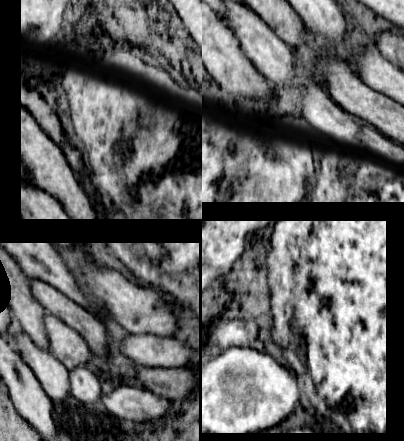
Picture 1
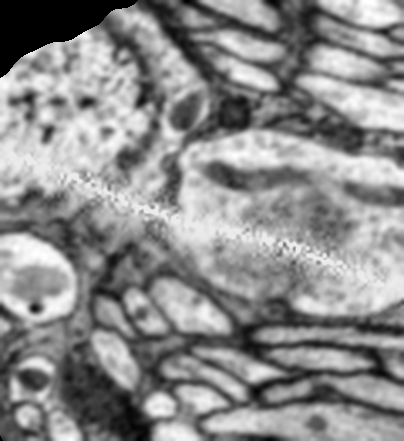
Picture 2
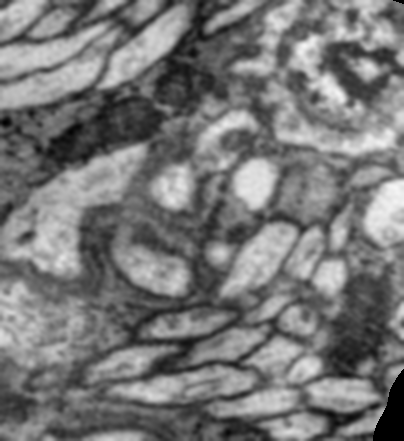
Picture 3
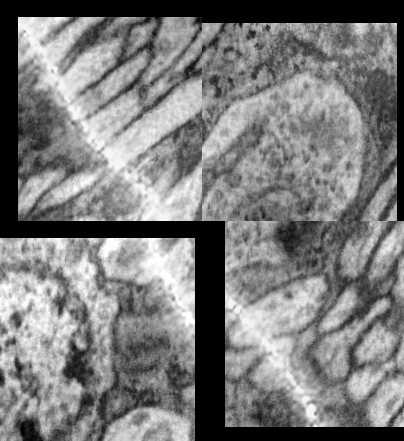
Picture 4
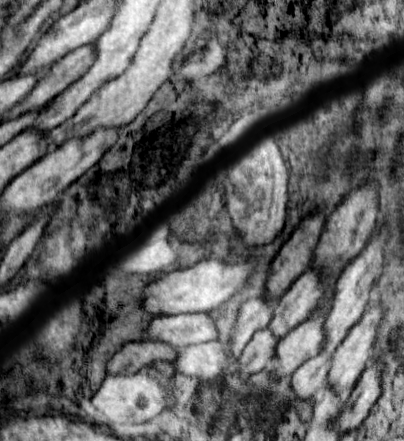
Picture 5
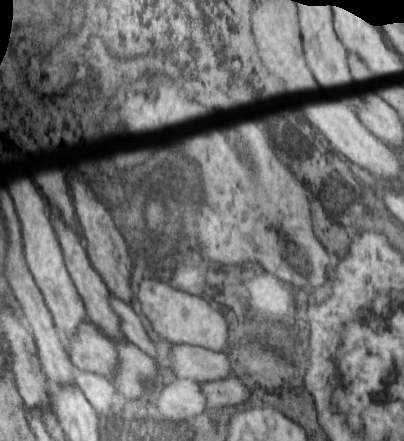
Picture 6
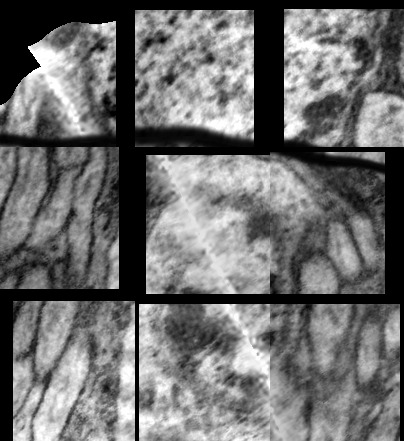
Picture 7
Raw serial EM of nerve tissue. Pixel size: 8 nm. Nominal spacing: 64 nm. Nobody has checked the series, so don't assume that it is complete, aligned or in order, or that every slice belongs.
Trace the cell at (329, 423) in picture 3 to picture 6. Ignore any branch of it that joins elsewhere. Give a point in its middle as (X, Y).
(27, 367)

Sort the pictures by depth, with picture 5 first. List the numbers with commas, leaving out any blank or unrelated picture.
5, 3, 6, 4, 2, 1, 7

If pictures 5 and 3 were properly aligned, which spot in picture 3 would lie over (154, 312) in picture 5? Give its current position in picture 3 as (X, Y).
(310, 208)

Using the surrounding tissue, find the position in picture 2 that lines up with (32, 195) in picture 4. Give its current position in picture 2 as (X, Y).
(193, 33)

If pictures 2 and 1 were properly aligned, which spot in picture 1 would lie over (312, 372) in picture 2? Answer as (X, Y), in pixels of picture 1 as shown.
(62, 211)

